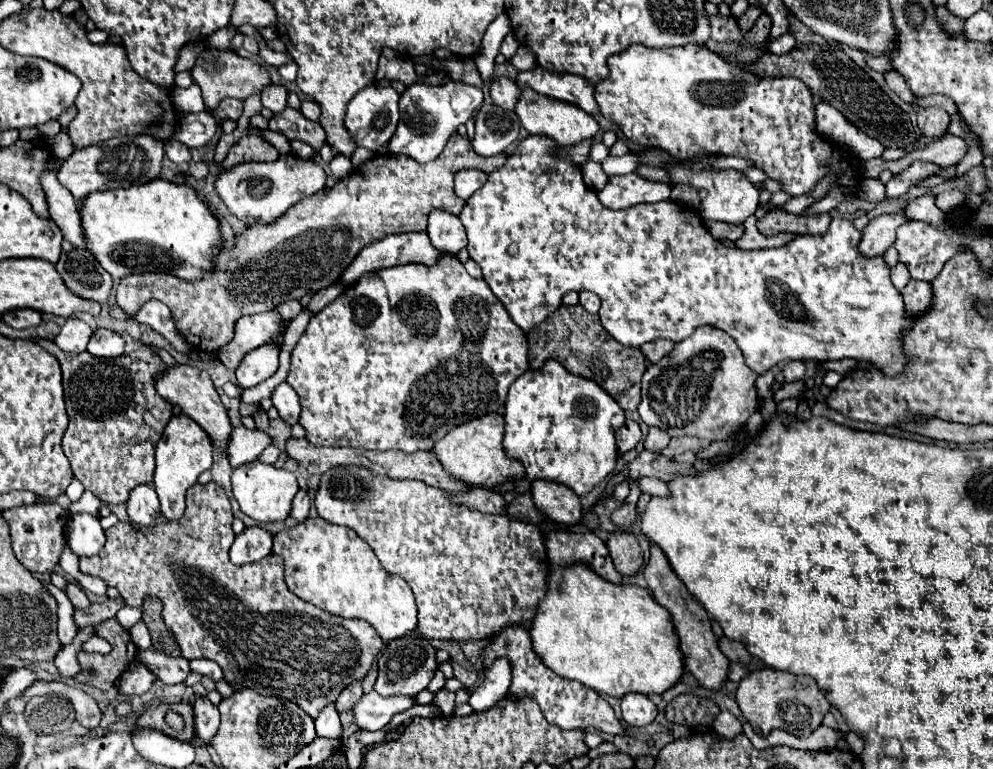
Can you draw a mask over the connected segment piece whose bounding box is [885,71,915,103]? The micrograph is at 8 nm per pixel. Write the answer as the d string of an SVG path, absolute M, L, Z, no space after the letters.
M887 71L887 73L885 73L885 81L887 81L887 85L891 87L891 91L895 91L903 101L911 103L911 101L915 99L915 97L913 97L913 93L907 89L907 85L905 85L903 77L901 77L901 75L897 75L895 71Z

